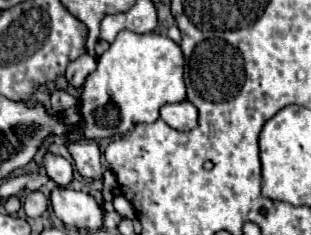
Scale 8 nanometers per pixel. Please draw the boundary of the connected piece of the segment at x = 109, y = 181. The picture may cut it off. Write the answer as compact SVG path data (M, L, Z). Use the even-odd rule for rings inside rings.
M108 168L108 170L104 172L104 200L112 200L110 190L116 188L116 186L118 186L118 182L116 182L116 174Z

